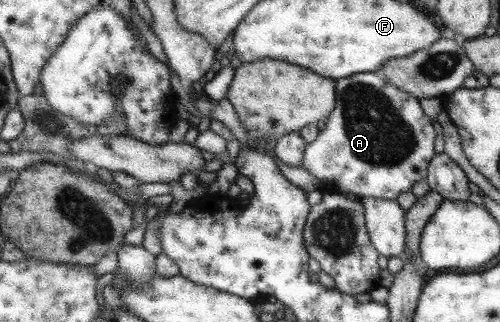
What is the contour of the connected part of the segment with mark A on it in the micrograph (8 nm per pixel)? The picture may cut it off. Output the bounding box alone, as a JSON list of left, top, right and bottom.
[301,72,436,200]

